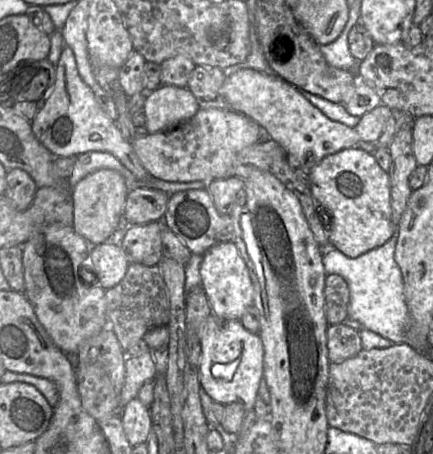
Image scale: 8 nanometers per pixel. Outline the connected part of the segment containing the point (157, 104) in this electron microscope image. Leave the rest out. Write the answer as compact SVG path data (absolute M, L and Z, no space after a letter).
M161 85L147 96L145 126L149 134L168 131L191 119L199 109L188 88Z

